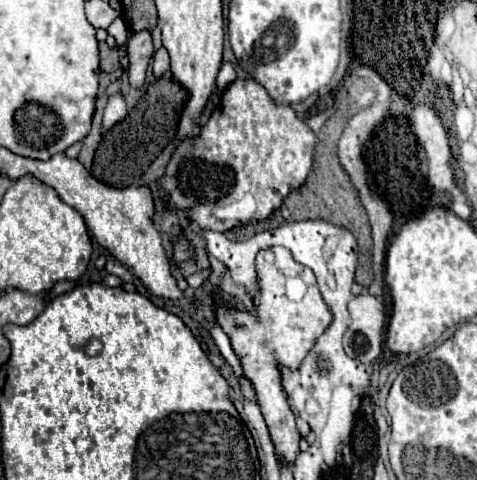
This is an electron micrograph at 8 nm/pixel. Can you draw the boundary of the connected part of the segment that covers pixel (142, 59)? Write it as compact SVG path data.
M140 30L130 38L128 44L128 58L130 58L130 84L134 88L144 84L144 76L146 76L146 66L150 56L154 54L152 48L152 34L148 30Z

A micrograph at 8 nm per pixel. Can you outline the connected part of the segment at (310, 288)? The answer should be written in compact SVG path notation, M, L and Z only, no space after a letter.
M282 246L266 248L256 254L256 276L260 294L250 310L226 306L224 298L218 292L212 292L216 304L214 314L218 326L228 334L232 350L240 358L246 378L256 390L256 398L268 424L276 456L290 464L298 454L300 434L282 388L282 368L298 368L302 364L306 354L316 344L316 338L330 326L332 312L318 290L314 272L304 264L298 264L290 250Z

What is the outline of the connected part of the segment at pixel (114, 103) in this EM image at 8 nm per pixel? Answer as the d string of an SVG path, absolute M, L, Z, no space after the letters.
M112 94L108 98L108 104L104 108L104 130L110 130L110 126L114 126L114 122L120 122L122 118L126 118L128 108L126 108L126 100L122 94Z

